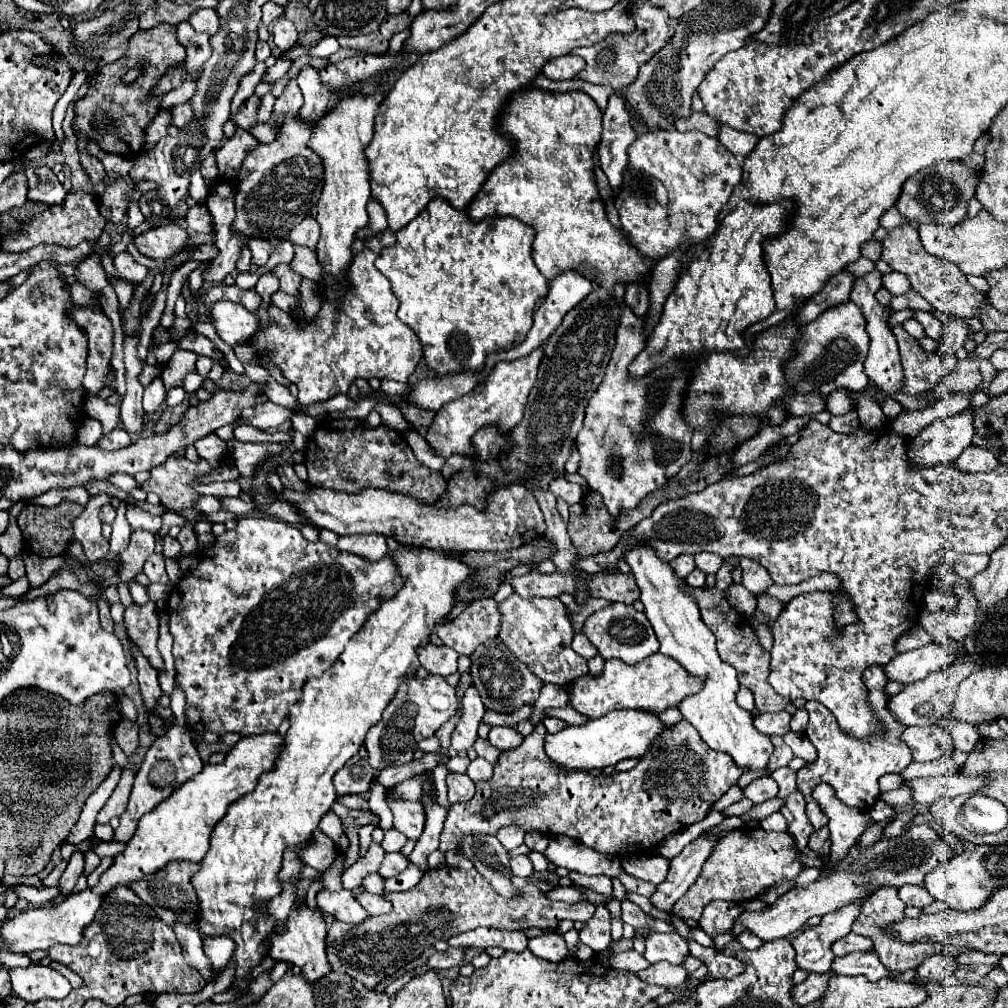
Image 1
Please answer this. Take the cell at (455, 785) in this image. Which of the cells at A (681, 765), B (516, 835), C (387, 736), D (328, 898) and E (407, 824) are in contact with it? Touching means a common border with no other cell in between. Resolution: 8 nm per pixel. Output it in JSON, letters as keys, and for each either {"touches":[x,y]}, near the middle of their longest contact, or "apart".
{"A":{"touches":[467,800]},"B":"apart","C":"apart","D":"apart","E":"apart"}

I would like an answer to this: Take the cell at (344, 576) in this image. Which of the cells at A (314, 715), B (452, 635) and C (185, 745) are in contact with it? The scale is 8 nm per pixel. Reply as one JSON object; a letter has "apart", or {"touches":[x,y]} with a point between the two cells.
{"A":{"touches":[354,633]},"B":"apart","C":{"touches":[186,706]}}

